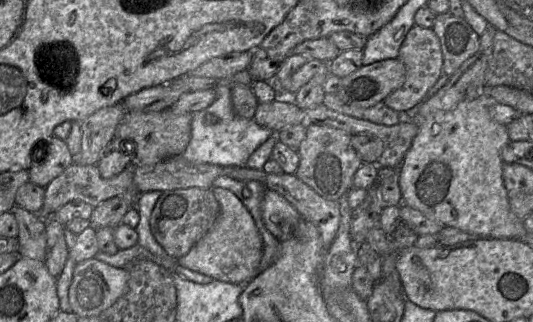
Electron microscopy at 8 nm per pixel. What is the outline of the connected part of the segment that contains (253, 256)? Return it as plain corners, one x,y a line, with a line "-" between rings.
211,188
220,211
210,230
186,254
178,258
182,267
210,276
213,280
247,284
260,271
263,241
255,220
242,200
232,191

